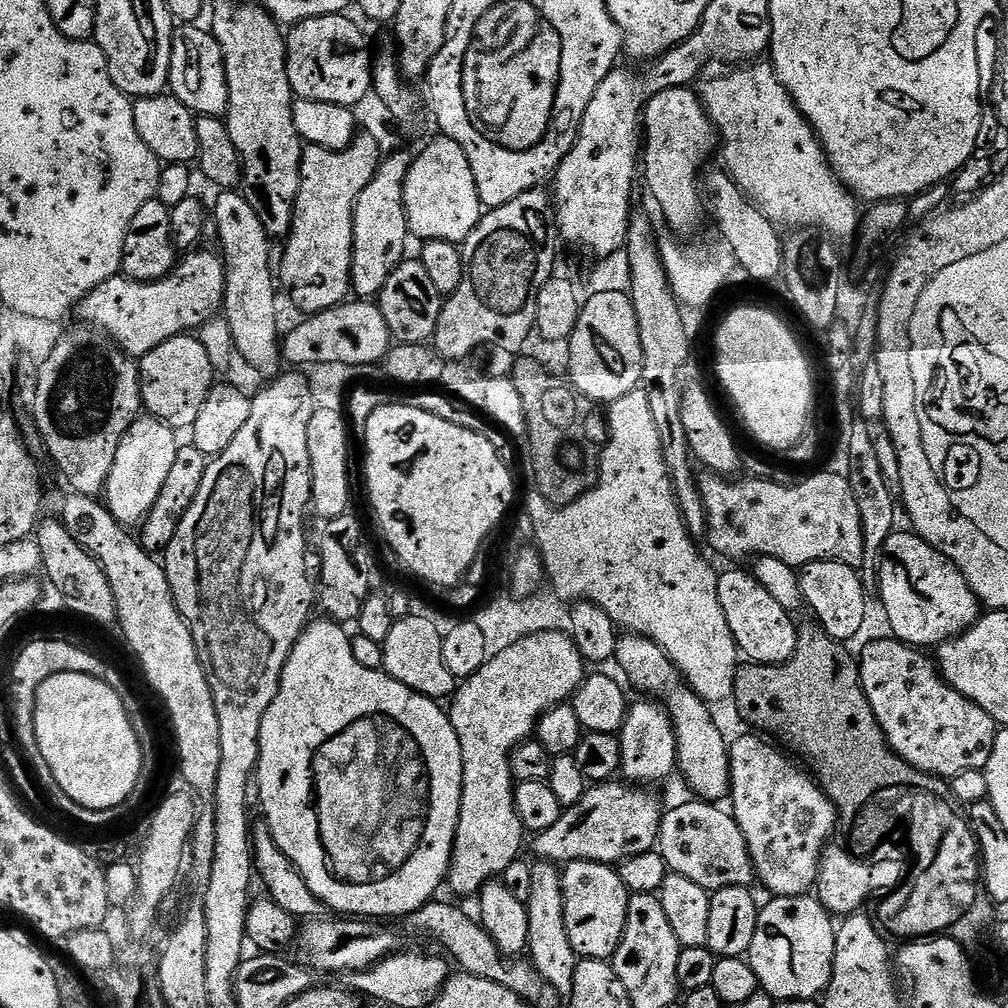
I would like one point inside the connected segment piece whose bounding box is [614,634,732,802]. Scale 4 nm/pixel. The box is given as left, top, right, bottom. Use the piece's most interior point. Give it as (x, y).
(702, 754)

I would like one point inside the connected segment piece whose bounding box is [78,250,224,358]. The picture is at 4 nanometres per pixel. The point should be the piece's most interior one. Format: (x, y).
(139, 315)

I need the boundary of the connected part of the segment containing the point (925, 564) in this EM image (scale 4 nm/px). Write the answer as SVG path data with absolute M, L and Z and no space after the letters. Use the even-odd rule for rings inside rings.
M896 530L886 538L880 558L878 597L884 603L891 635L904 644L928 650L931 644L939 646L971 628L982 615L982 605L950 558L934 550L915 531L907 531Z

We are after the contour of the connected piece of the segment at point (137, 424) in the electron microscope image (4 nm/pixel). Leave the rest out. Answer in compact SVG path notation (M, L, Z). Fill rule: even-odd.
M147 414L141 415L139 420L132 423L130 430L126 430L120 440L118 454L114 454L114 466L102 493L103 503L118 523L136 526L148 517L174 466L174 454L178 447L176 436L169 424L163 424L158 418Z

